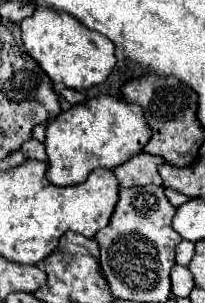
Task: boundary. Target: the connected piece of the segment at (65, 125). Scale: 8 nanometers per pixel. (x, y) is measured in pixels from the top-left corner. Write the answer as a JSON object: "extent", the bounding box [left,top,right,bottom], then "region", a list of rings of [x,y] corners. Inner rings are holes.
{"extent":[46,97,152,185],"region":[[[96,97],[86,103],[74,105],[60,113],[46,129],[46,153],[48,173],[46,179],[52,185],[78,185],[86,181],[88,173],[100,167],[114,169],[126,163],[130,157],[142,151],[152,131],[144,121],[140,107],[124,103],[114,97]]]}

